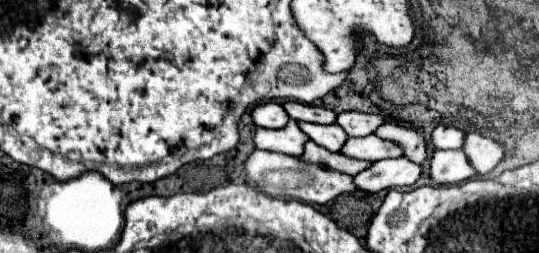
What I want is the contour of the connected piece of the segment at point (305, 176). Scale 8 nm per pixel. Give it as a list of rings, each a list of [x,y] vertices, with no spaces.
[[[255,149],[247,157],[245,173],[247,173],[247,179],[259,191],[263,191],[271,197],[287,195],[287,197],[301,199],[305,203],[327,203],[341,193],[355,191],[351,175],[341,175],[341,173],[323,169],[319,165],[309,165],[309,163],[303,163],[303,161],[297,161],[295,157],[289,157],[289,155],[283,155],[283,153],[271,153],[271,151],[261,151],[261,149]]]

